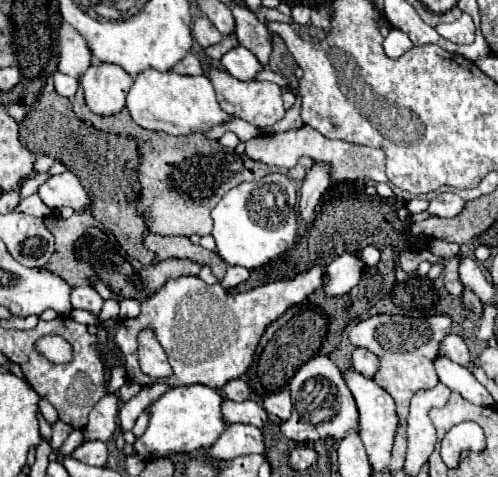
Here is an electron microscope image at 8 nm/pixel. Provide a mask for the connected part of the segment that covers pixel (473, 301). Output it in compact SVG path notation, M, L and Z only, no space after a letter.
M464 291L462 293L462 305L468 309L468 311L472 311L472 313L476 313L476 315L482 315L482 303L480 303L480 299L472 293L472 291Z

